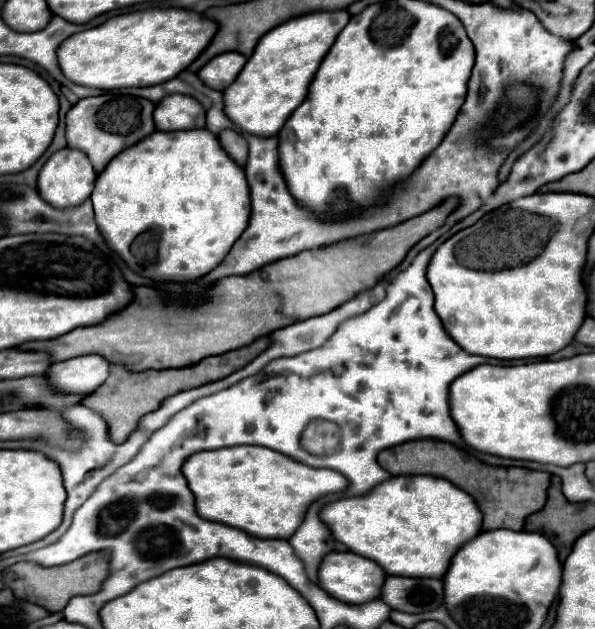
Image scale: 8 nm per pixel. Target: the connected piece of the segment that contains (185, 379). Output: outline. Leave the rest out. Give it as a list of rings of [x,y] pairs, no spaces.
[[[262,336],[256,342],[242,346],[240,350],[232,350],[228,354],[220,354],[220,356],[208,356],[204,360],[200,360],[194,366],[186,366],[186,368],[170,368],[170,370],[148,370],[148,372],[130,372],[124,366],[110,366],[110,376],[106,378],[106,382],[96,388],[92,394],[88,394],[82,404],[88,406],[90,410],[94,410],[96,414],[100,414],[108,426],[108,438],[114,444],[124,442],[124,438],[128,438],[128,434],[136,428],[138,420],[156,410],[156,406],[160,406],[160,402],[176,392],[182,390],[190,390],[190,388],[198,388],[200,384],[206,382],[214,382],[220,376],[228,376],[240,368],[244,368],[248,362],[252,362],[264,348],[268,348],[270,338]]]

